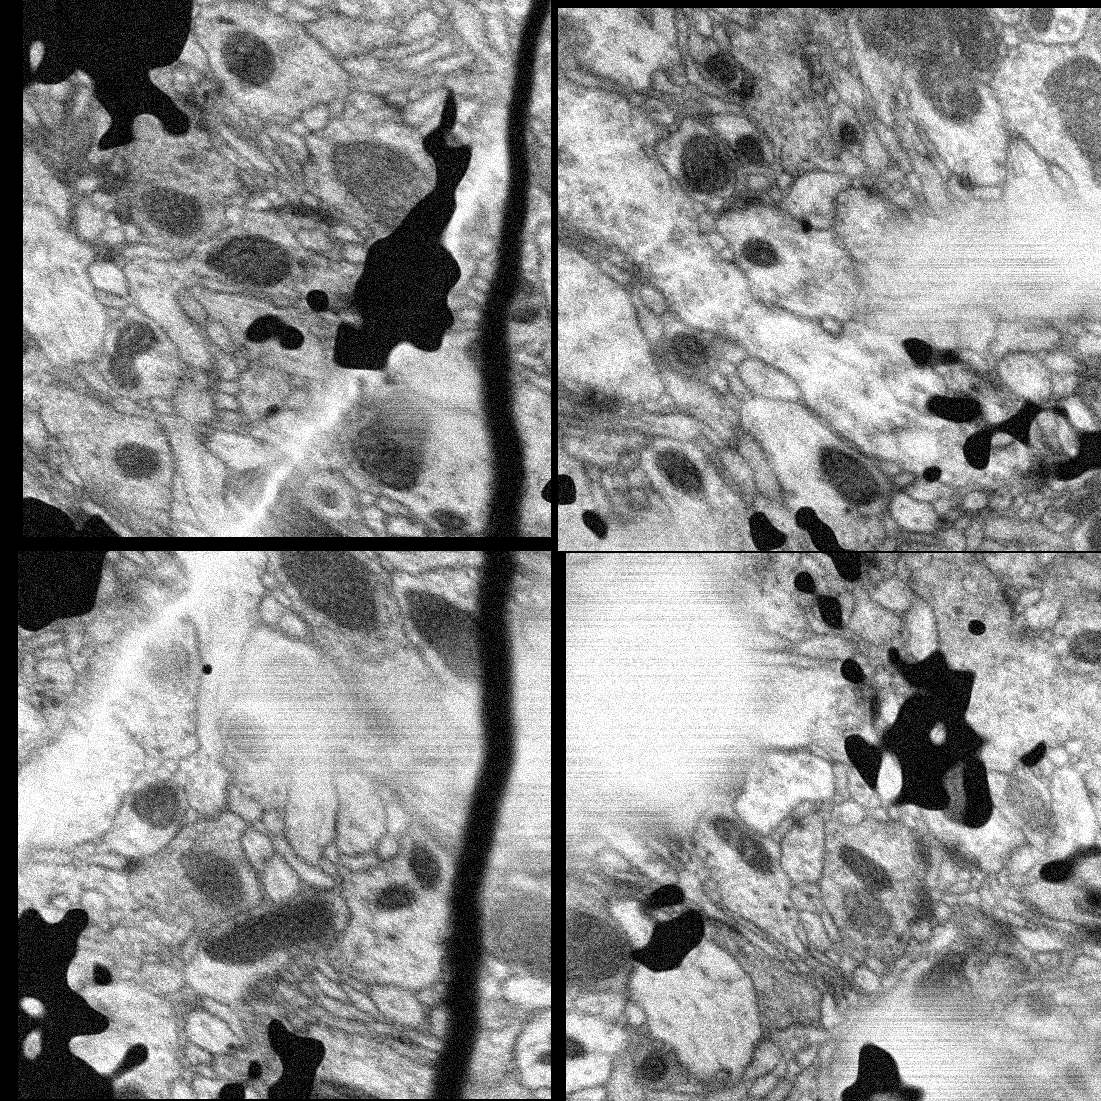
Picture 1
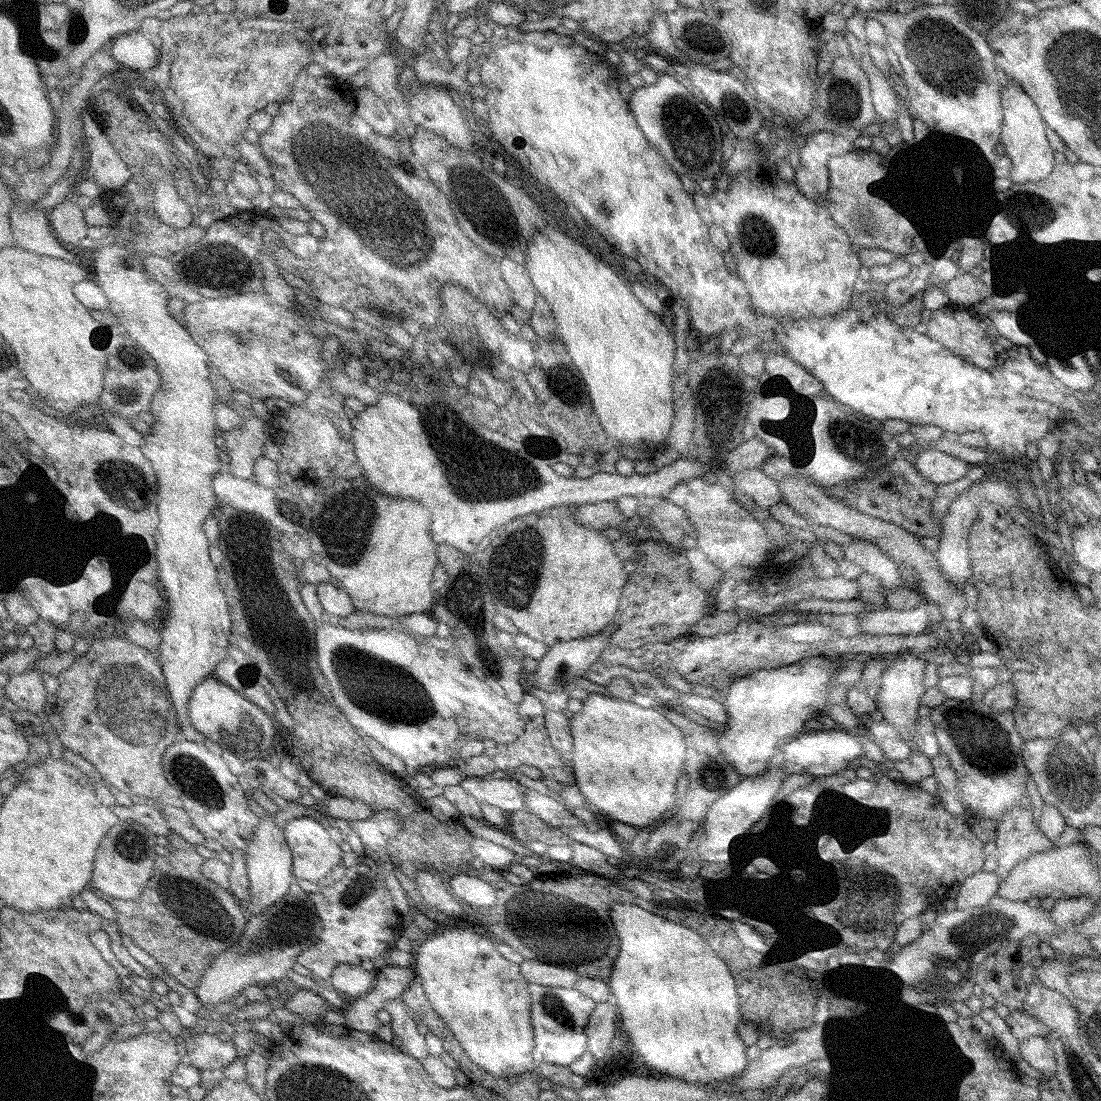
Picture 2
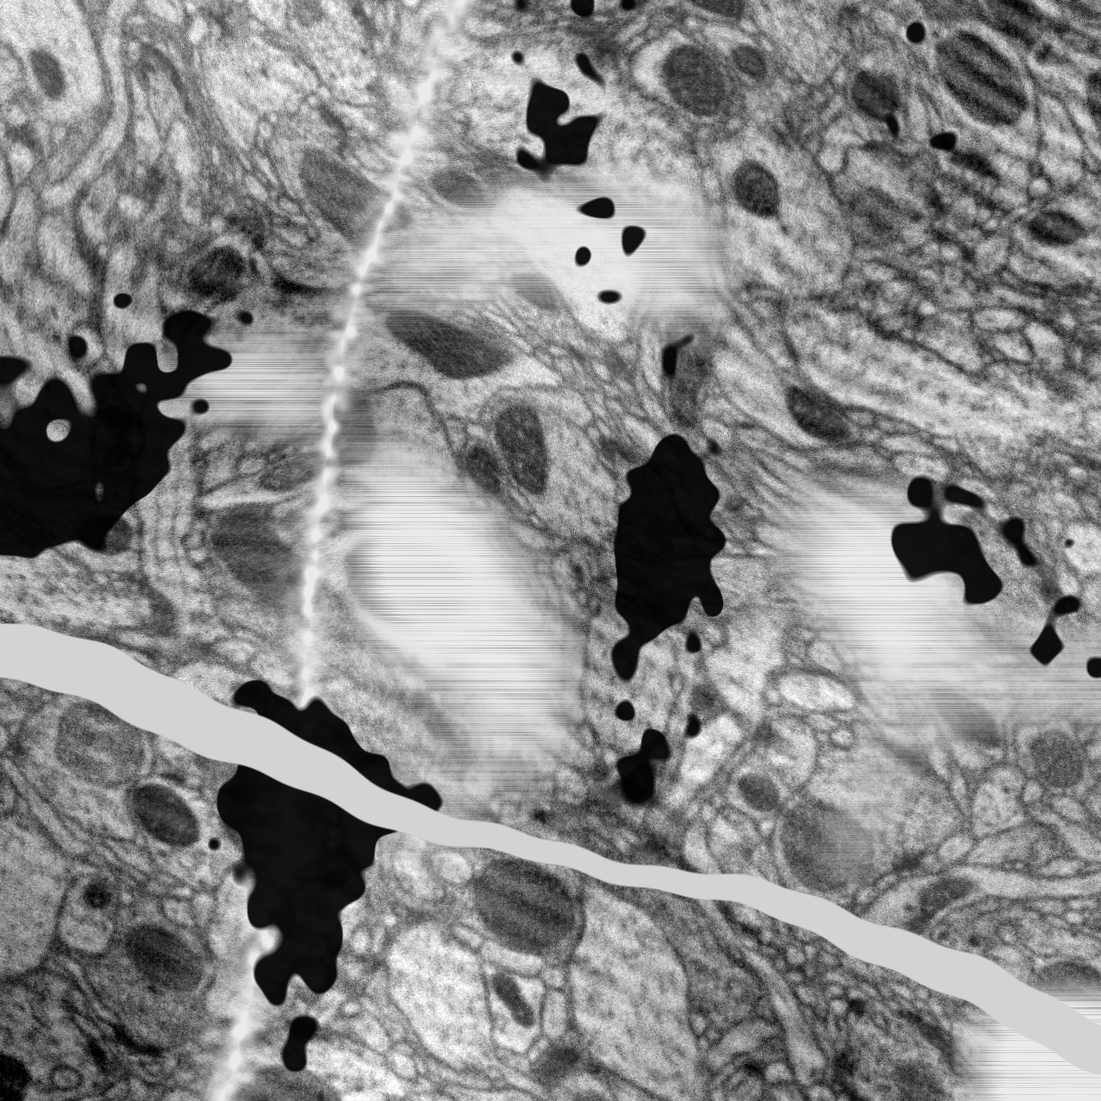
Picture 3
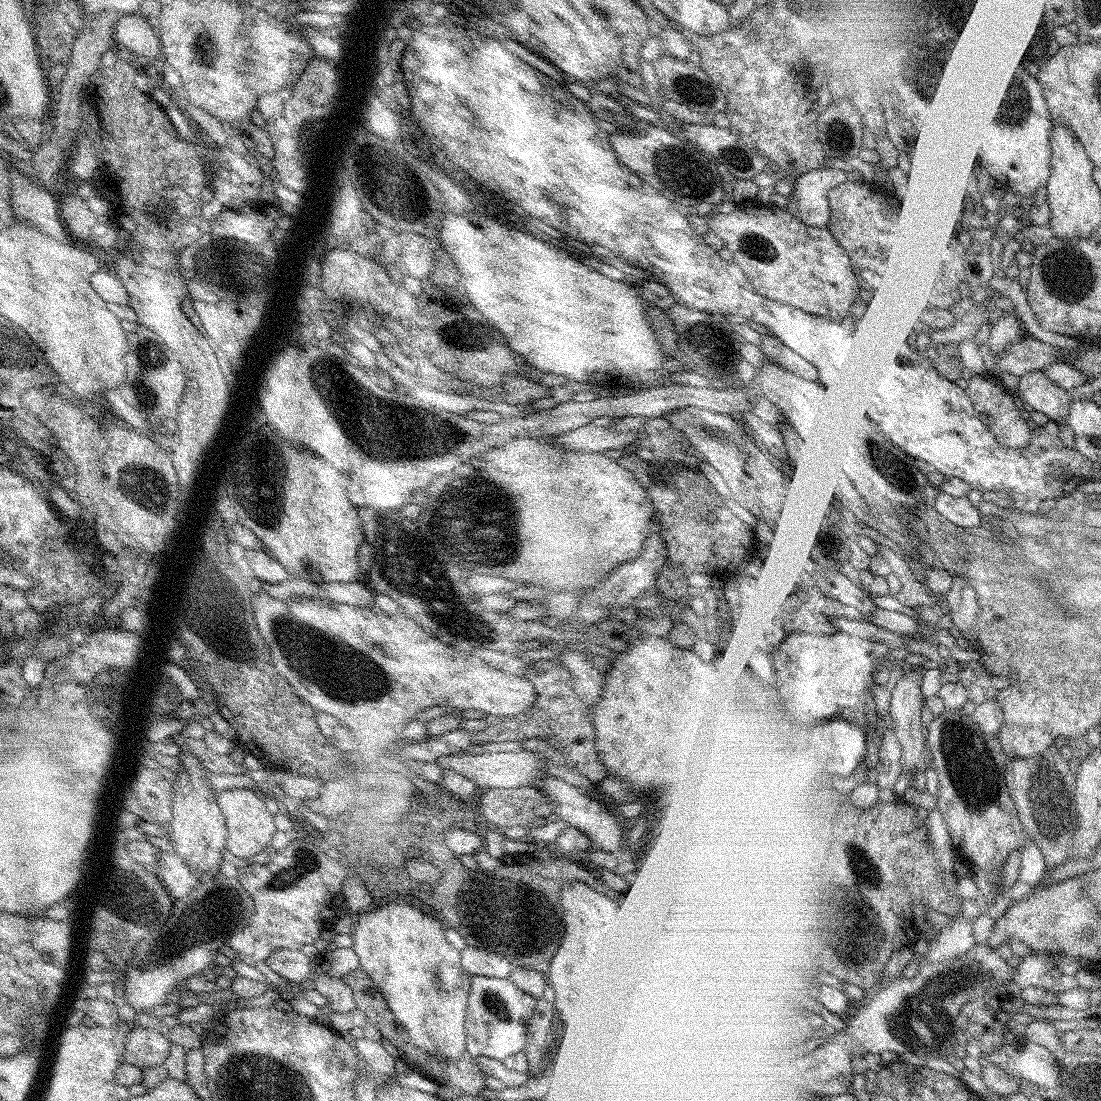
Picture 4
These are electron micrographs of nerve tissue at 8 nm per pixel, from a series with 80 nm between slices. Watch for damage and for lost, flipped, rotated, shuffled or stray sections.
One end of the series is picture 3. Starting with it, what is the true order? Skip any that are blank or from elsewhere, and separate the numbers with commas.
3, 2, 4, 1

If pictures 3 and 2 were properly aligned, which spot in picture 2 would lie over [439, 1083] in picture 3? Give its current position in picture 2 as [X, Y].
[483, 1096]

